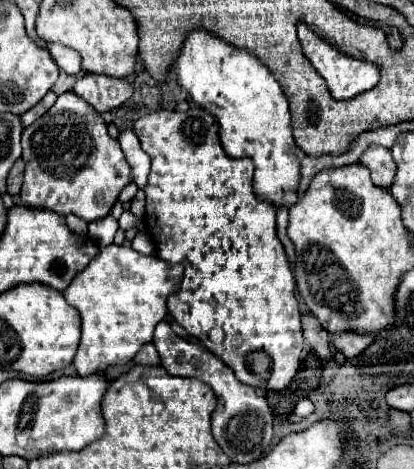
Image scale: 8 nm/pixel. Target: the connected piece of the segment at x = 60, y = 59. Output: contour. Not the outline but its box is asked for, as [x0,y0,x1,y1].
[49,44,81,74]

